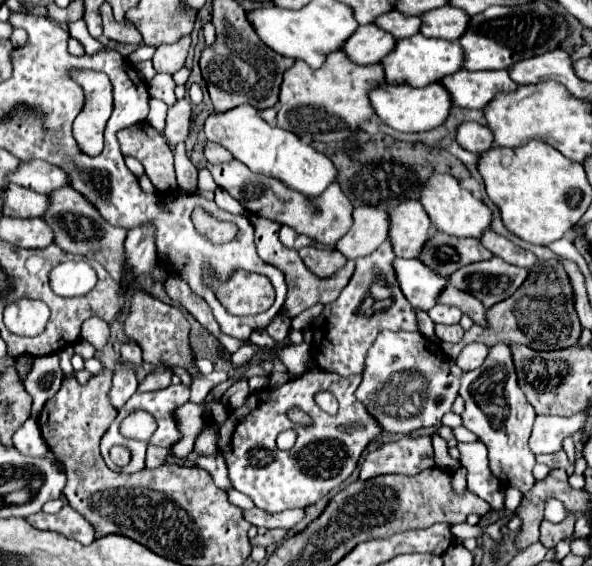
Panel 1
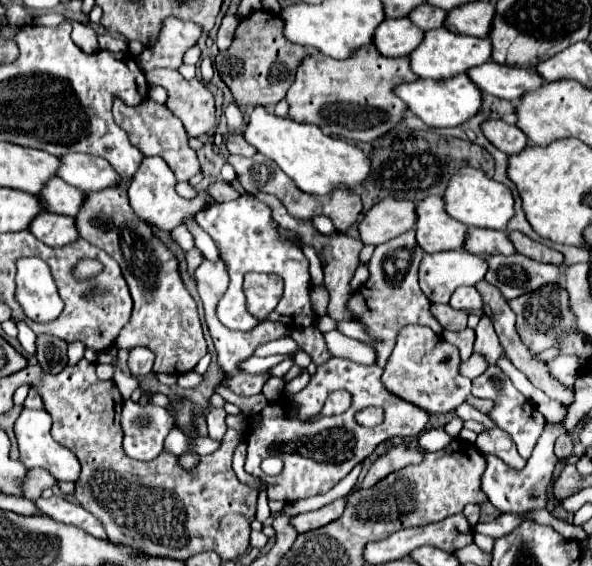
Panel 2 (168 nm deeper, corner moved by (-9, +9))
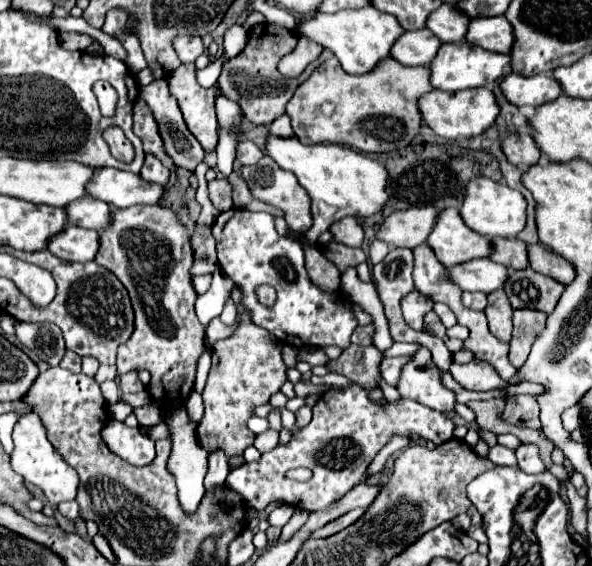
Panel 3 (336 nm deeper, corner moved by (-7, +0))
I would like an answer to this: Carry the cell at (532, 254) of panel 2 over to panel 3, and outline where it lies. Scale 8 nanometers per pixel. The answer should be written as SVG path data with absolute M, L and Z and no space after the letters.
M533 244L527 248L527 256L529 256L529 266L545 276L551 276L555 280L559 280L561 284L571 284L573 276L575 276L575 268L563 260L563 256L547 250L541 244Z

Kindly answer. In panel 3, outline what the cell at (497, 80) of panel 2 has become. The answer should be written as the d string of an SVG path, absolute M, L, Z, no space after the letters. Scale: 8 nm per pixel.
M507 74L499 84L503 96L515 106L541 106L555 100L561 94L561 86L547 74L537 74L531 78L519 74Z

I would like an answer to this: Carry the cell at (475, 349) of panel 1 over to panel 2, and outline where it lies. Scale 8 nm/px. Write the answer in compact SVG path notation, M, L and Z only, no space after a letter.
M483 315L479 319L479 325L475 327L475 333L477 333L475 351L481 353L481 355L485 355L487 361L491 365L495 365L501 359L501 355L505 355L505 351L503 351L499 339L497 339L495 329L493 329L493 323L491 323L491 319L487 315Z

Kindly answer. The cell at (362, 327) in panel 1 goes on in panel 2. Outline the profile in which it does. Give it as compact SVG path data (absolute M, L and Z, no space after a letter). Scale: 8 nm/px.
M407 231L387 243L381 243L371 261L369 261L369 279L353 293L349 301L349 311L357 321L361 321L367 327L367 333L377 339L375 351L377 351L377 363L379 367L385 367L397 333L405 325L425 325L431 327L437 335L443 333L443 327L437 323L437 319L431 315L429 299L423 295L419 287L419 263L423 257L423 249L415 241L415 231Z

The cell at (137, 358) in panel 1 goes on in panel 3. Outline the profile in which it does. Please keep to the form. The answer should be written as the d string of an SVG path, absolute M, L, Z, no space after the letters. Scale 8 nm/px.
M131 370L131 372L123 374L119 378L119 386L121 386L123 392L141 392L141 390L145 390L143 382L139 380L139 370L135 370L135 372Z

